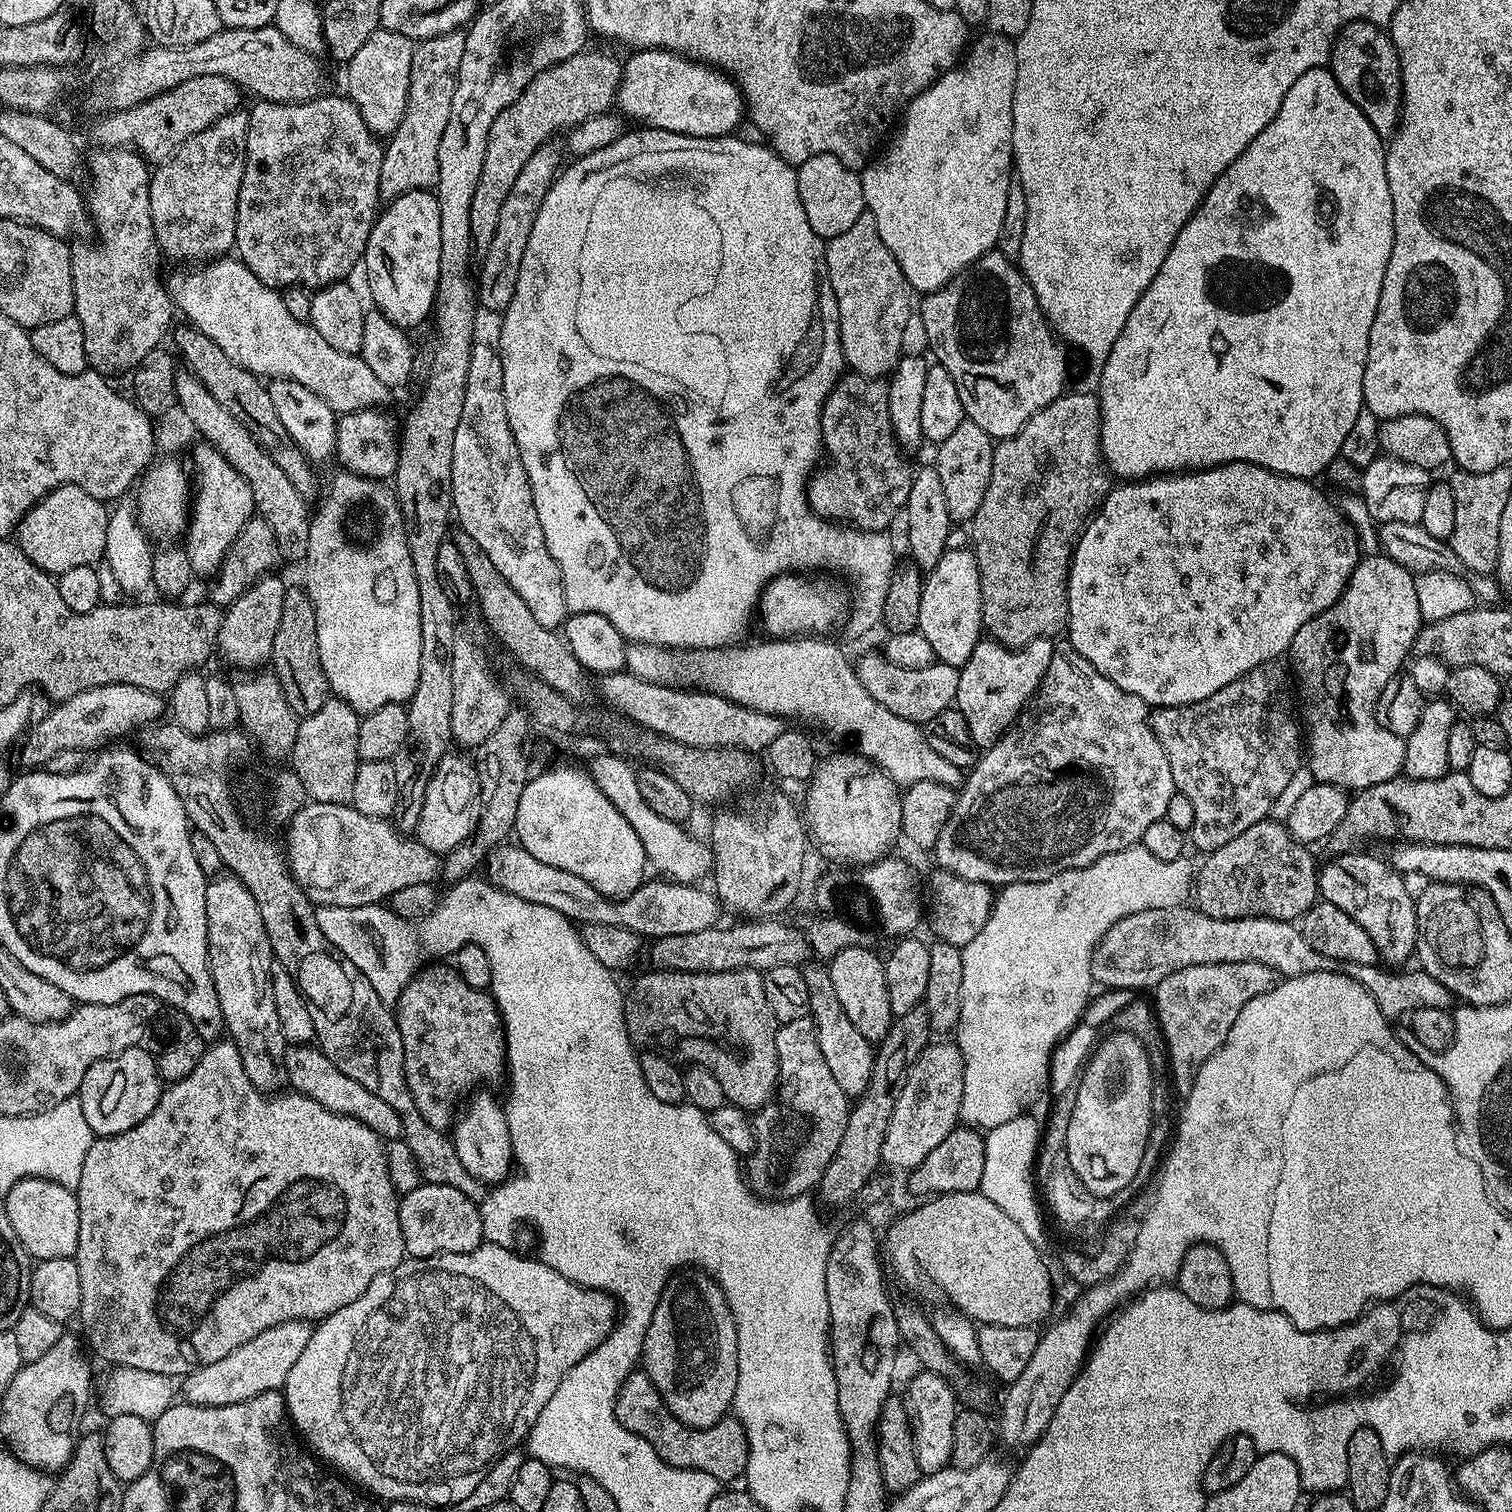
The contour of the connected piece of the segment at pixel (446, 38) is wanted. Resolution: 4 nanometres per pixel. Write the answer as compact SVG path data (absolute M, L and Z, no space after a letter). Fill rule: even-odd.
M463 31L438 34L429 40L419 41L413 47L406 114L402 114L398 130L384 144L382 174L378 174L381 201L397 200L407 192L435 189L438 182L438 146L442 146L442 133L446 130L446 122L450 122L450 102L454 102L462 50L466 50Z

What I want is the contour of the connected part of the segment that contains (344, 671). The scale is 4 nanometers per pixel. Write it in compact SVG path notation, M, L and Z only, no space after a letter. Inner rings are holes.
M340 470L340 473L329 484L327 481L326 491L319 497L318 503L315 505L310 526L310 550L308 559L303 561L303 568L304 581L302 584L308 597L314 602L316 625L318 626L318 654L322 658L322 670L328 679L329 689L361 714L378 710L378 706L401 704L411 700L414 690L418 686L418 666L422 658L422 622L418 622L418 582L414 578L414 566L410 562L410 546L406 540L404 515L395 491L387 483L371 480L347 470Z

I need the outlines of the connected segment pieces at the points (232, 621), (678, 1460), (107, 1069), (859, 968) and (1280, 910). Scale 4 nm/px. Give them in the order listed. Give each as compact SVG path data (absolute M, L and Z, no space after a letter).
M276 574L261 576L255 584L248 585L233 604L227 605L224 621L220 627L218 652L234 667L256 670L271 661L274 634L278 634L278 622L282 618L285 587L285 581L280 581Z
M634 1370L626 1378L616 1395L616 1417L626 1430L645 1440L672 1468L693 1468L715 1480L739 1481L748 1461L748 1439L742 1422L729 1414L709 1428L688 1428L664 1405L654 1382L643 1370Z
M137 1046L89 1066L80 1083L78 1099L82 1106L82 1114L86 1114L86 1126L90 1126L90 1130L97 1137L103 1138L117 1136L138 1126L138 1122L142 1122L142 1118L146 1118L150 1110L154 1110L161 1091L162 1081L160 1072L156 1069L156 1056L148 1053L144 1046Z
M868 946L844 948L837 956L831 957L827 970L830 982L834 982L834 994L838 994L838 1002L842 1002L842 1010L846 1010L858 1034L879 1042L890 1030L894 1017L890 1010L890 994L886 994L884 960L876 957L870 949Z
M1265 818L1263 820L1259 820L1258 822L1250 826L1249 829L1244 830L1242 833L1238 834L1238 837L1232 838L1230 842L1226 842L1225 846L1220 846L1218 850L1209 852L1203 857L1204 862L1201 864L1201 866L1199 864L1194 876L1194 904L1195 907L1199 909L1199 911L1205 912L1210 918L1218 918L1219 920L1241 920L1241 918L1243 918L1244 916L1268 916L1269 918L1271 918L1271 920L1291 920L1293 922L1296 922L1299 921L1304 913L1317 902L1319 893L1319 878L1317 876L1318 861L1316 862L1315 858L1312 857L1310 853L1308 853L1311 852L1309 845L1302 844L1300 843L1300 841L1293 838L1292 833L1288 830L1288 827L1285 823L1282 823L1281 821L1280 823L1278 823L1272 819L1273 818Z

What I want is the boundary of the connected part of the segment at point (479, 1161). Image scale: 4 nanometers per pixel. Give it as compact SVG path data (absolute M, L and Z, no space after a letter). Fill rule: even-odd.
M477 1091L477 1096L465 1108L463 1105L450 1129L450 1139L462 1166L466 1166L474 1178L481 1180L485 1186L499 1186L509 1179L514 1168L512 1139L504 1104L496 1101L488 1092L491 1091Z

